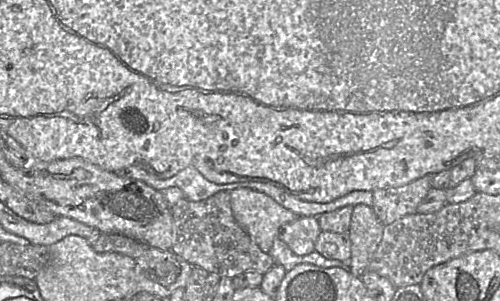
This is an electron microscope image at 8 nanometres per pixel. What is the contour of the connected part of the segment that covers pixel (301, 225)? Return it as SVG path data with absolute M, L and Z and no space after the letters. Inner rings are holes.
M298 217L280 228L278 239L296 255L304 256L314 252L315 242L321 232L317 217Z

